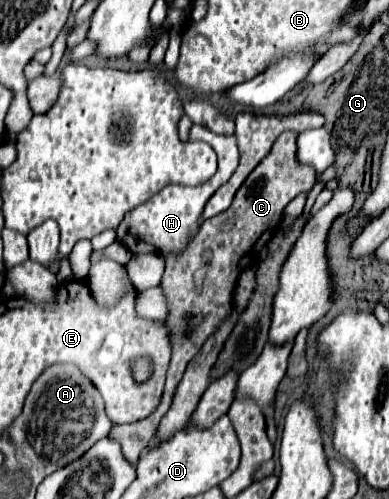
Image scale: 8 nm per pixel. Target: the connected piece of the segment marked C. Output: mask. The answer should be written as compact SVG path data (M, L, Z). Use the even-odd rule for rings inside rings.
M286 131L282 133L276 143L272 145L270 153L264 161L248 175L244 185L234 197L232 209L206 219L192 243L182 253L168 255L166 257L166 271L162 277L162 289L168 299L168 321L170 327L170 339L172 339L172 361L166 375L166 387L160 401L160 407L140 423L128 423L128 425L114 425L110 435L114 439L120 439L124 457L136 465L140 453L150 445L150 441L156 435L158 423L164 417L164 413L172 405L174 391L186 371L186 365L190 359L200 351L204 341L216 331L216 325L220 325L232 311L232 291L236 287L236 279L240 271L254 261L258 261L258 255L262 247L272 239L274 231L278 231L282 213L286 205L300 193L310 193L316 183L316 171L310 165L304 165L296 157L296 137L298 133ZM206 267L206 279L202 285L202 293L194 291L194 269Z

